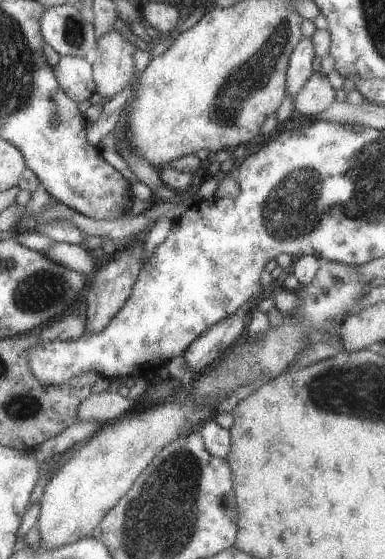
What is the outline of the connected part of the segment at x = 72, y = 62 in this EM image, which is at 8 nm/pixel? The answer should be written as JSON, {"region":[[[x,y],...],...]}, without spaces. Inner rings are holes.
{"region":[[[63,55],[52,66],[52,72],[60,90],[76,103],[94,93],[91,63],[86,58]]]}

